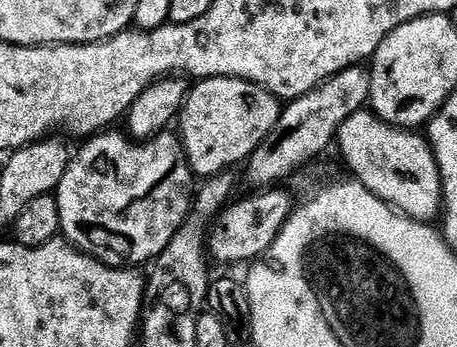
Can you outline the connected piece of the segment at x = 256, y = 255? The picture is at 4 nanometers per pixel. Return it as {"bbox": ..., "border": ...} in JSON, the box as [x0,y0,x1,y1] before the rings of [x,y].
{"bbox":[207,188,295,264],"border":[[[269,188],[239,202],[232,201],[211,225],[207,236],[208,255],[221,264],[241,264],[244,260],[252,262],[261,259],[283,230],[295,207],[295,199],[283,189]]]}

